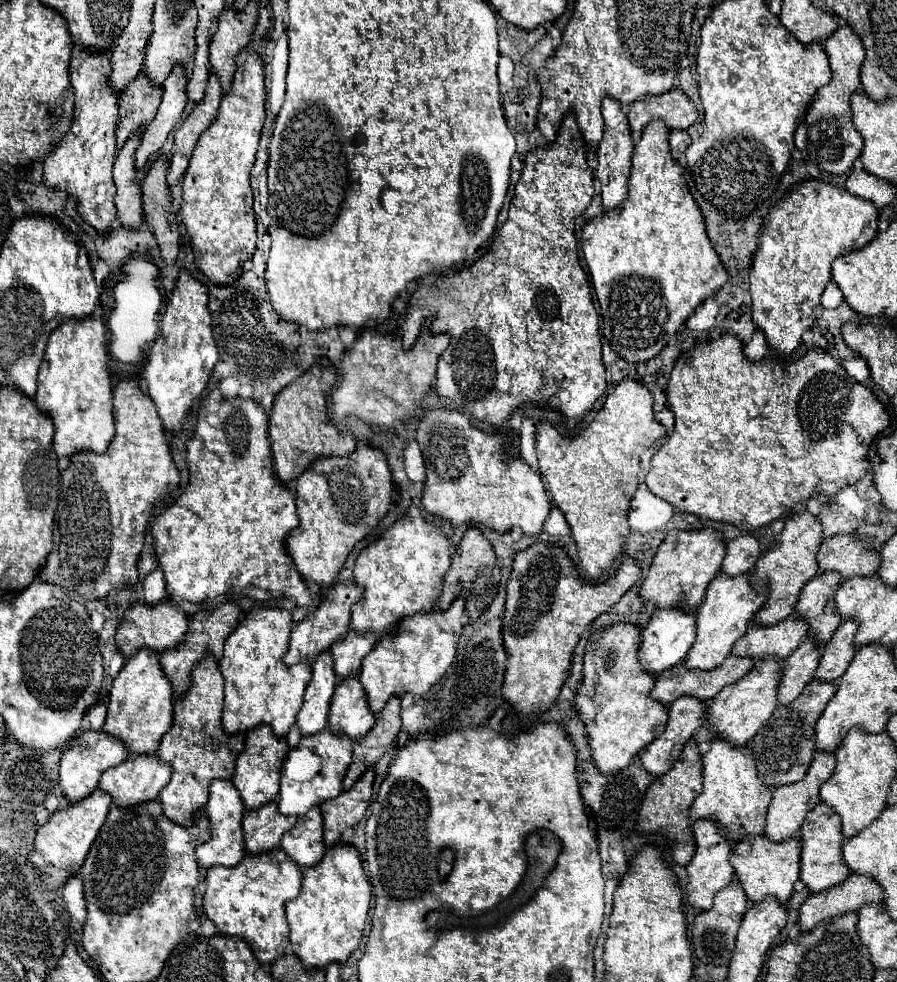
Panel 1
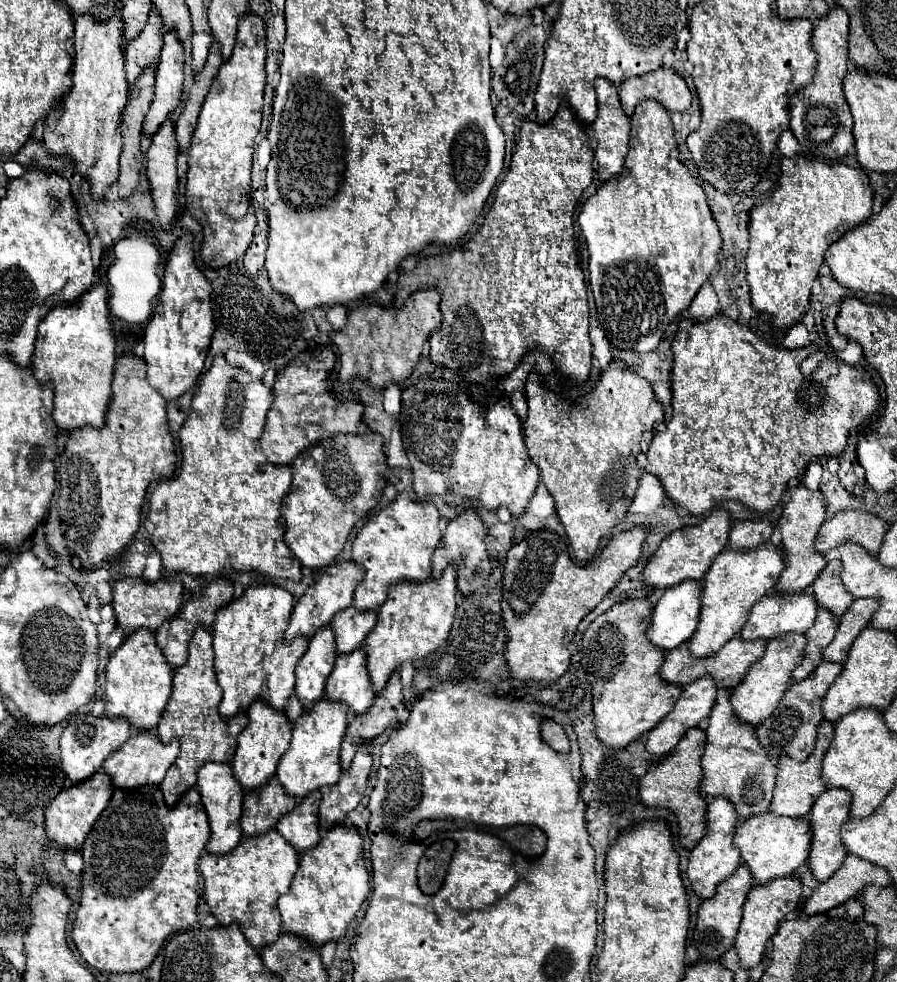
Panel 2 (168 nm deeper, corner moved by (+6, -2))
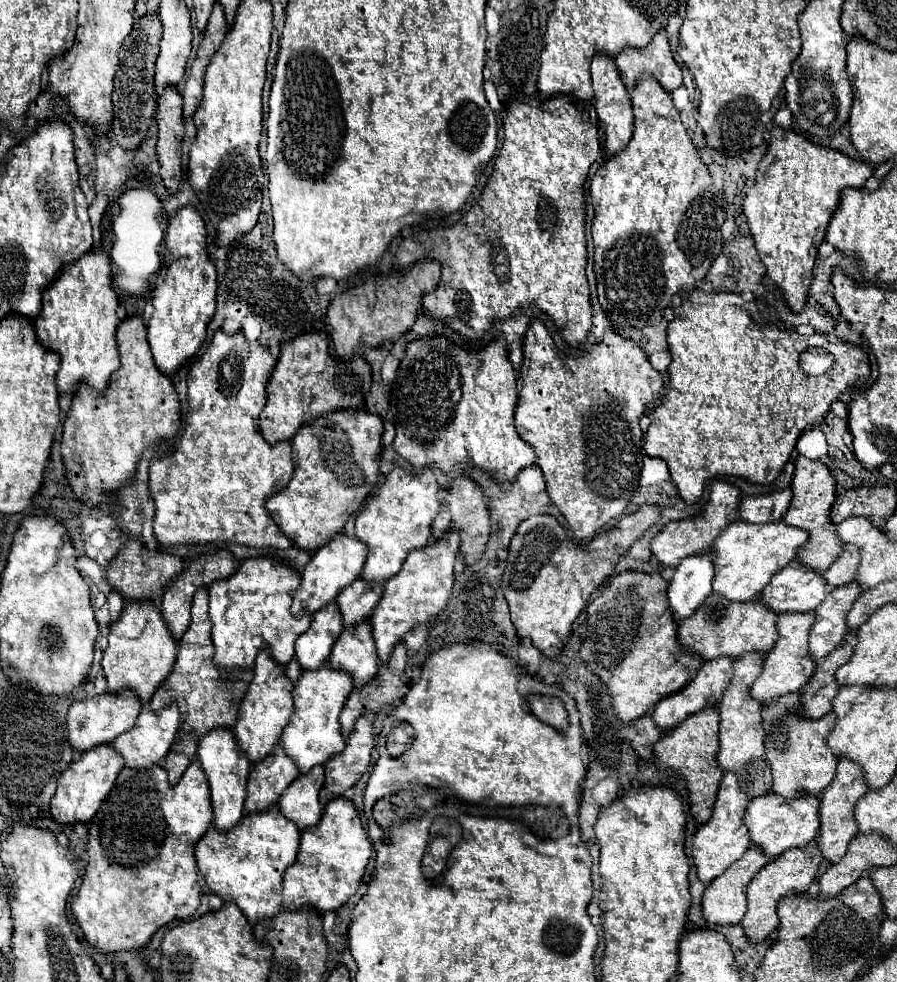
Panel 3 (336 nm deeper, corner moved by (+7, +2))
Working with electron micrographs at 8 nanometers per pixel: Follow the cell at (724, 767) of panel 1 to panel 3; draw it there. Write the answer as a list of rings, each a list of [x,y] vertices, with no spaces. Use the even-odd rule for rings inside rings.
[[[741,655],[741,659],[733,661],[733,679],[723,693],[719,703],[719,755],[717,763],[723,769],[737,771],[739,785],[749,797],[765,795],[771,789],[771,769],[763,749],[763,727],[761,727],[761,703],[753,701],[749,689],[753,681],[759,677],[765,655]]]

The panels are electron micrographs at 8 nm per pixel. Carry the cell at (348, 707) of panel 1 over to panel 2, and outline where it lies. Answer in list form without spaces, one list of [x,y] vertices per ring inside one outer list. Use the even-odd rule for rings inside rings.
[[[352,651],[350,655],[338,655],[334,671],[326,681],[326,695],[330,701],[348,705],[350,715],[362,715],[374,703],[374,689],[366,671],[364,651]]]

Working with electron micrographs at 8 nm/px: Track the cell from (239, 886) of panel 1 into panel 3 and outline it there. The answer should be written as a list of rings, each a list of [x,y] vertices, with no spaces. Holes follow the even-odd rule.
[[[273,805],[269,811],[265,811],[265,815],[245,815],[229,831],[217,831],[215,827],[211,827],[195,845],[197,867],[203,873],[209,889],[213,893],[217,893],[225,903],[233,901],[249,921],[255,923],[255,921],[261,921],[261,919],[271,919],[281,911],[283,871],[297,857],[299,835],[301,835],[301,831],[297,829],[297,825],[287,821],[285,815],[281,815],[281,809],[277,805]]]

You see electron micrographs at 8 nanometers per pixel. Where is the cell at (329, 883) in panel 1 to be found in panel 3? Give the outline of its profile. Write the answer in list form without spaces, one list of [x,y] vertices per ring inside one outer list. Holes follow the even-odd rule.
[[[345,797],[331,799],[317,827],[301,831],[297,859],[285,869],[283,875],[283,907],[289,911],[297,911],[303,905],[311,905],[319,913],[337,911],[359,889],[371,853],[373,845],[367,837],[367,831],[363,829],[353,801]]]

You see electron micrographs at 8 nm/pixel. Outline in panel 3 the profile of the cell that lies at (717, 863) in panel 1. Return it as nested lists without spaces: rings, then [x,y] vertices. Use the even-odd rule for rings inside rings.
[[[727,771],[723,775],[719,793],[717,793],[717,801],[713,807],[713,817],[699,827],[697,835],[695,835],[695,843],[693,843],[693,859],[697,865],[697,877],[703,883],[713,881],[717,875],[721,875],[731,863],[735,863],[737,859],[743,857],[743,853],[751,847],[751,835],[747,825],[743,823],[743,815],[745,809],[749,805],[749,795],[741,791],[739,783],[737,783],[737,775],[733,771]]]

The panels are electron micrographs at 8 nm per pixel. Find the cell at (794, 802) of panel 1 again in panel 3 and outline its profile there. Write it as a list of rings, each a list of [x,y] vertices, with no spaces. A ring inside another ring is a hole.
[[[801,691],[781,695],[763,705],[763,729],[765,729],[765,755],[771,765],[773,791],[785,799],[801,795],[819,795],[835,777],[837,755],[829,751],[827,735],[835,727],[835,713],[827,713],[823,719],[809,719],[801,713]]]

